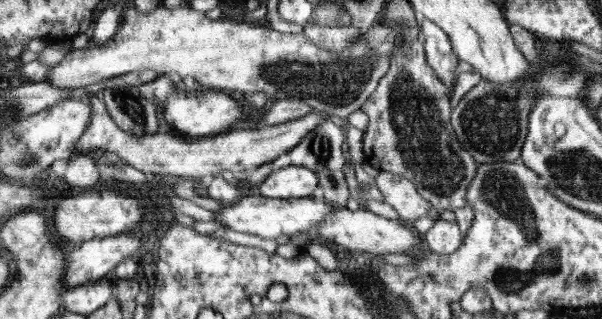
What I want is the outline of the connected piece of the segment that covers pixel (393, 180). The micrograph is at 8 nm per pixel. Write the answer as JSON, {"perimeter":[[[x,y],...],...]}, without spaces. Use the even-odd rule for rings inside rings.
{"perimeter":[[[379,171],[375,186],[383,195],[383,200],[397,210],[399,219],[413,223],[423,216],[437,218],[436,208],[427,202],[416,190],[415,183],[404,176],[387,171]]]}

